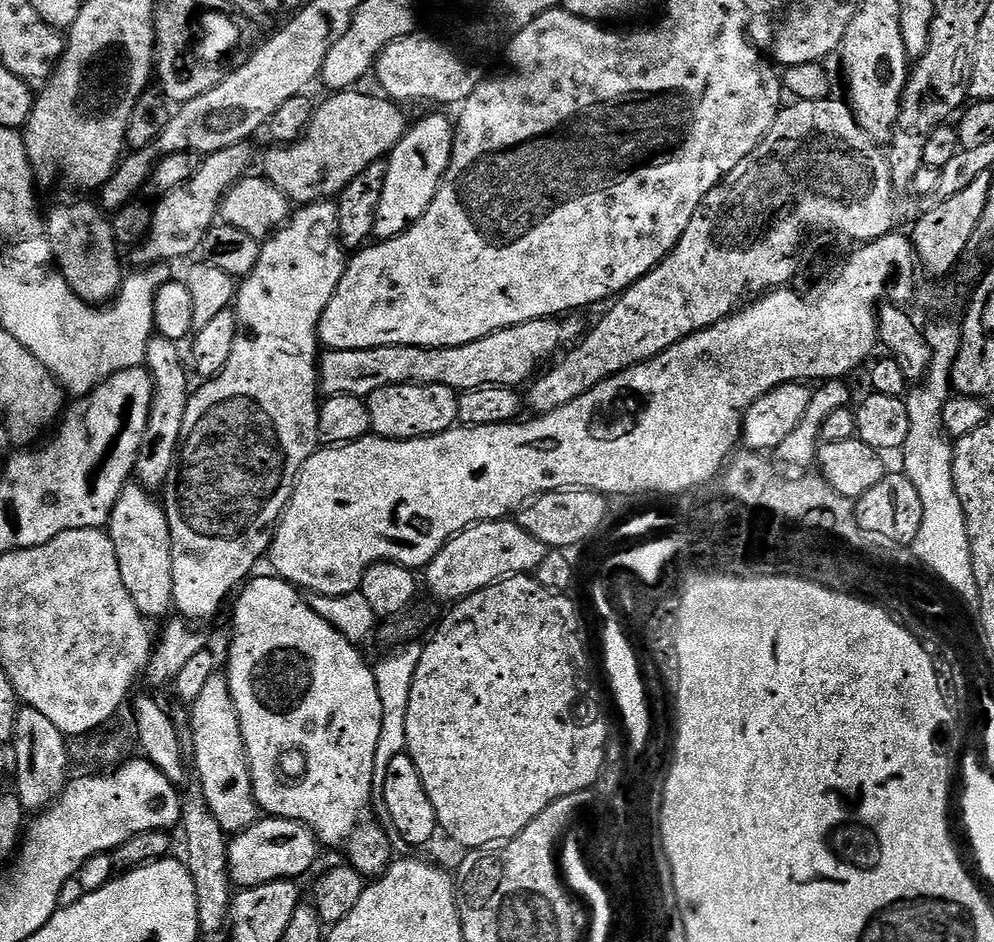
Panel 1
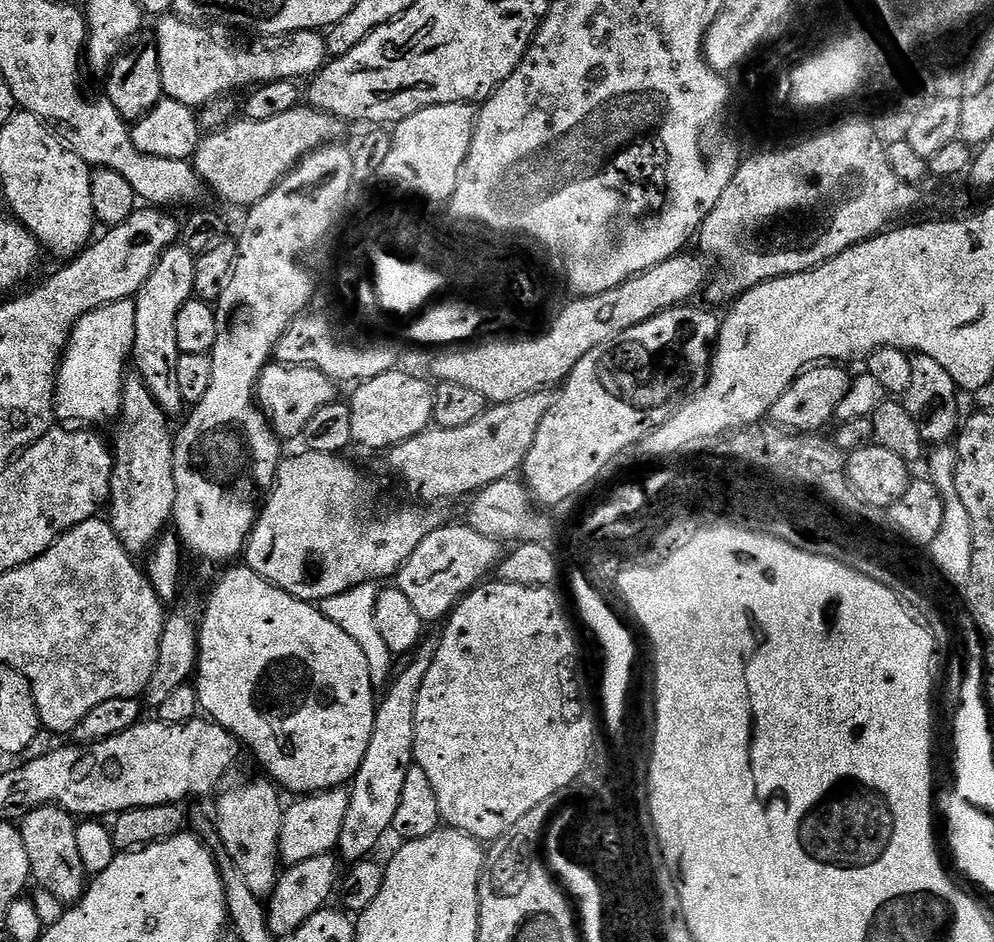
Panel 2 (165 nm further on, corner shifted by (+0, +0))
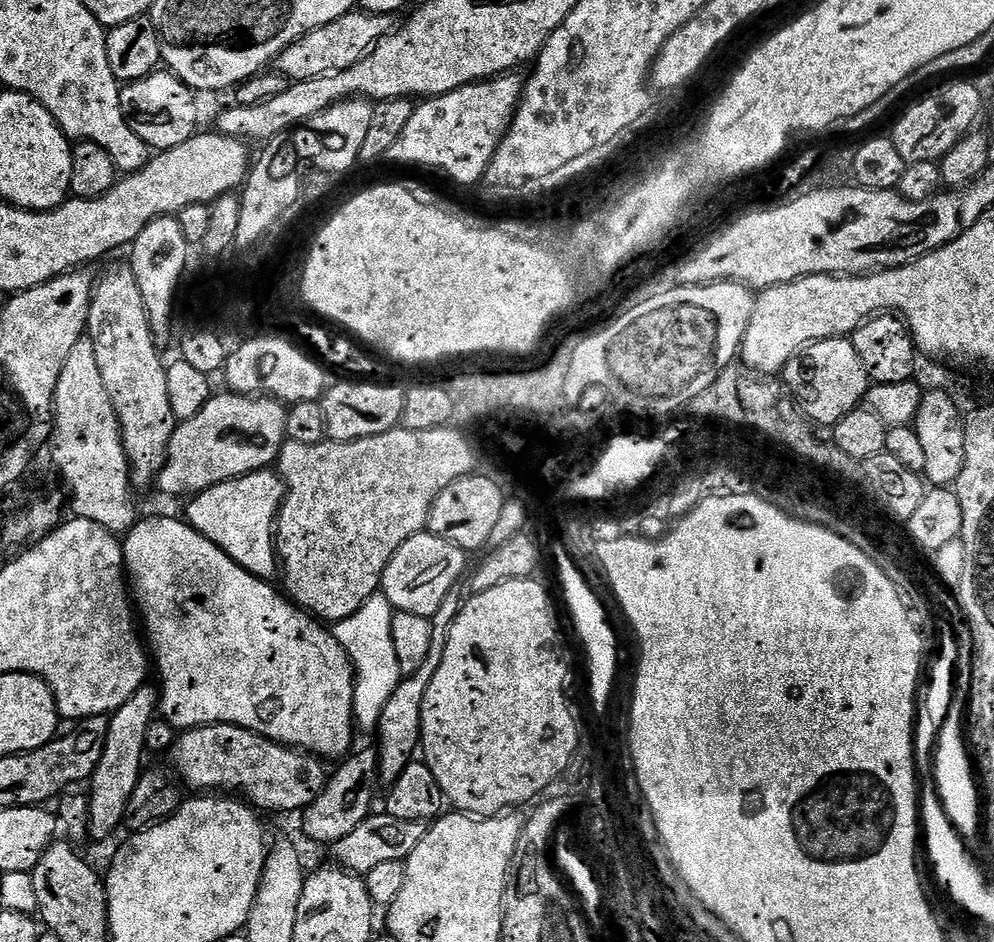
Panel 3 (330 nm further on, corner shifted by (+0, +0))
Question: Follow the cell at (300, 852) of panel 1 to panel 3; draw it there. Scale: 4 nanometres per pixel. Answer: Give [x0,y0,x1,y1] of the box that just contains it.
[303,748,381,846]

